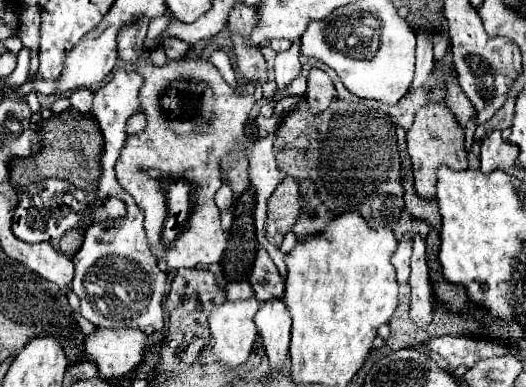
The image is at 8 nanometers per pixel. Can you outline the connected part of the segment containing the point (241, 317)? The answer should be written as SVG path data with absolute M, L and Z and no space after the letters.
M226 300L224 304L220 304L218 308L212 310L208 324L210 324L210 334L212 334L212 354L216 358L216 362L228 370L242 366L254 346L254 340L258 336L258 328L254 324L254 314L258 310L258 300L238 300L238 302L230 302Z

